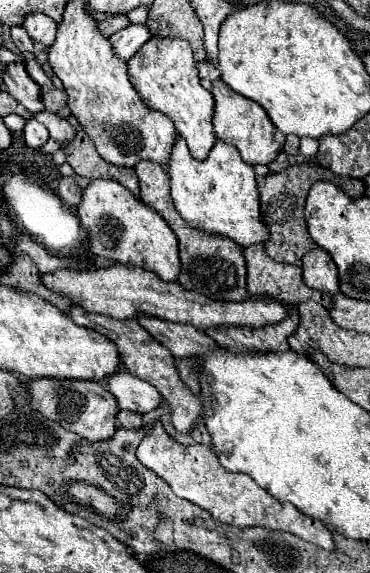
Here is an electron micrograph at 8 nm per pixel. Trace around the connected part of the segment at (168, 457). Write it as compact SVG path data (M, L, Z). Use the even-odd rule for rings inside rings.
M160 426L160 430L150 430L142 438L142 442L136 450L136 458L148 470L158 474L172 488L172 492L178 498L190 500L190 502L198 504L200 508L208 510L214 516L214 520L218 520L218 522L232 524L238 528L264 526L264 528L272 528L272 530L284 530L284 532L296 534L302 540L312 542L324 550L334 548L332 534L320 520L300 514L298 508L294 508L288 502L280 502L280 500L272 498L250 476L226 472L224 468L220 468L216 454L212 452L210 446L204 446L204 444L184 446L184 444L172 440Z

